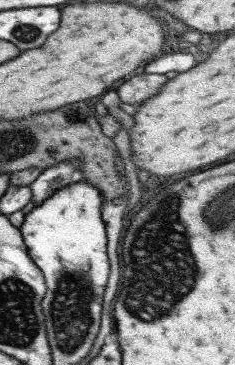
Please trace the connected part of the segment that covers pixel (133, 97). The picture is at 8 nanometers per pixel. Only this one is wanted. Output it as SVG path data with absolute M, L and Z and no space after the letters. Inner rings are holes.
M138 71L124 79L115 88L119 100L137 106L159 92L159 87L167 80L164 74L143 73Z

